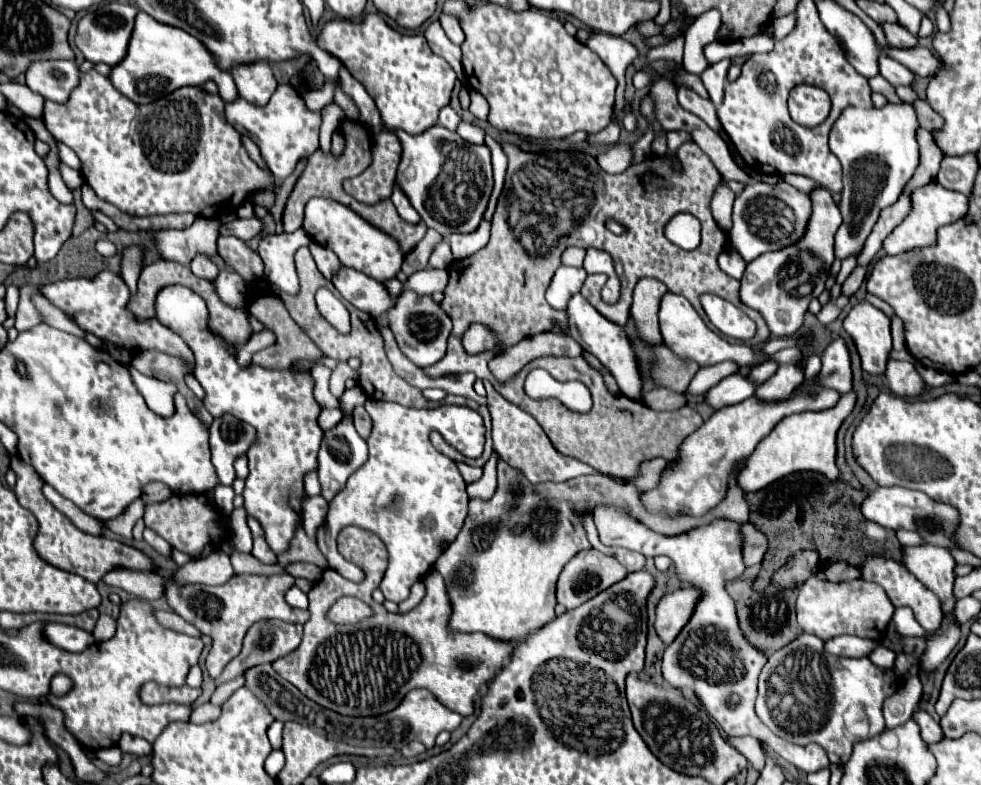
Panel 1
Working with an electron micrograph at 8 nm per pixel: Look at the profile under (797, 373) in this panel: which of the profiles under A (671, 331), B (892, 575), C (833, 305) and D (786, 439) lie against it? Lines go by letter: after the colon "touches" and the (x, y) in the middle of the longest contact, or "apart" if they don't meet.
A: touches (789, 363)
B: apart
C: apart
D: apart

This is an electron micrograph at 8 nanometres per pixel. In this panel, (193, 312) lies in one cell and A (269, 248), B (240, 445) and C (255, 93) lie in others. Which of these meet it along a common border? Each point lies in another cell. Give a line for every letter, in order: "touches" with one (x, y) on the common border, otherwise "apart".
A: apart
B: touches (243, 421)
C: apart

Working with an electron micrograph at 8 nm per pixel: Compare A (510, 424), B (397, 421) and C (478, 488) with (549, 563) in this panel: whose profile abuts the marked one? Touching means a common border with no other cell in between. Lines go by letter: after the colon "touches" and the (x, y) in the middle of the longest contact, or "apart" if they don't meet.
A: touches (521, 471)
B: touches (463, 522)
C: touches (495, 488)

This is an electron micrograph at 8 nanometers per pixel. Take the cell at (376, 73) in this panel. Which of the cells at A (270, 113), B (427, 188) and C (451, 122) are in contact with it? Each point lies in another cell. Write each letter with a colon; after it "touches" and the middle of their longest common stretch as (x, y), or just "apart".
A: apart
B: touches (415, 135)
C: touches (439, 112)

